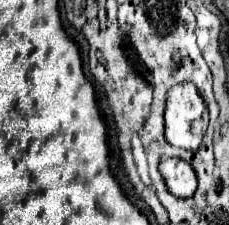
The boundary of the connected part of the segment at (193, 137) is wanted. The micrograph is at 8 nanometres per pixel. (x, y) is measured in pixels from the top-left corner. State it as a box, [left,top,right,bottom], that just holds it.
[164,82,208,150]

